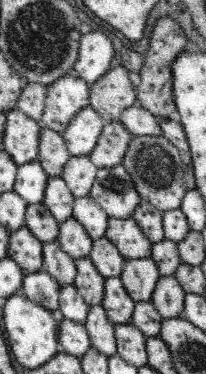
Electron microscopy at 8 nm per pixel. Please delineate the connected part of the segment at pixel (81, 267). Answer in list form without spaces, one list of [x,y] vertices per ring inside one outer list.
[[[87,258],[75,259],[77,276],[74,286],[85,302],[93,306],[102,306],[105,293],[105,277],[99,273],[93,261]]]

